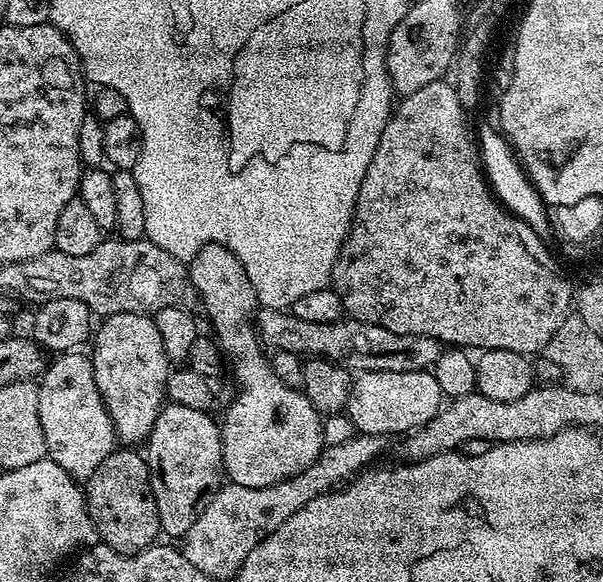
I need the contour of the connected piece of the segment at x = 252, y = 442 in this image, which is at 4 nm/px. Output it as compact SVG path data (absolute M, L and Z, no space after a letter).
M207 244L194 254L188 264L188 273L192 285L196 288L199 303L204 304L204 312L212 323L211 331L214 339L224 353L236 359L236 365L231 365L235 383L239 391L236 400L227 406L223 413L220 437L222 438L222 454L224 455L224 470L227 479L238 486L274 486L286 478L294 478L294 474L302 474L318 458L320 451L326 447L322 438L322 417L316 407L304 397L299 387L284 384L273 370L269 357L262 351L259 336L255 327L250 323L254 318L254 309L257 307L256 291L250 286L250 277L246 274L246 266L232 251L221 244Z

